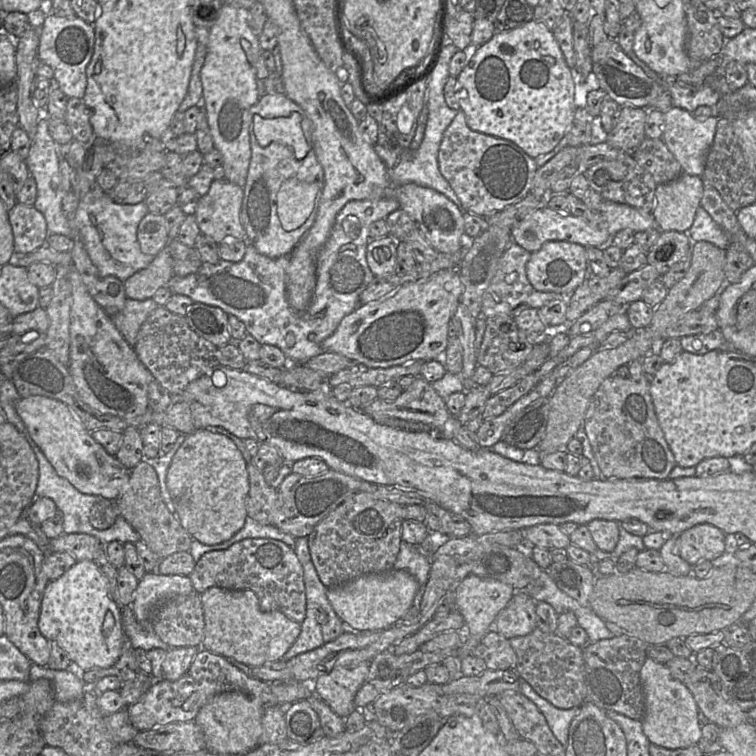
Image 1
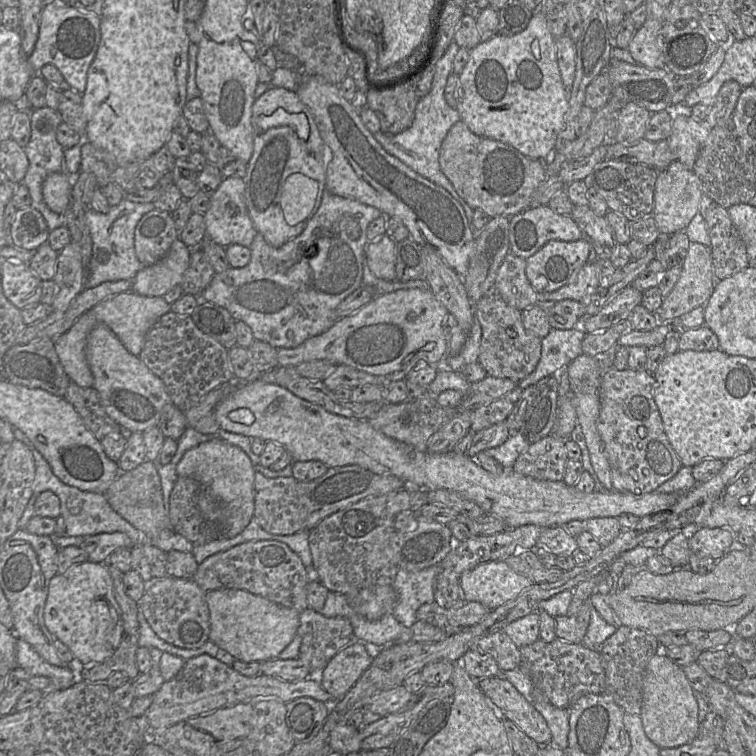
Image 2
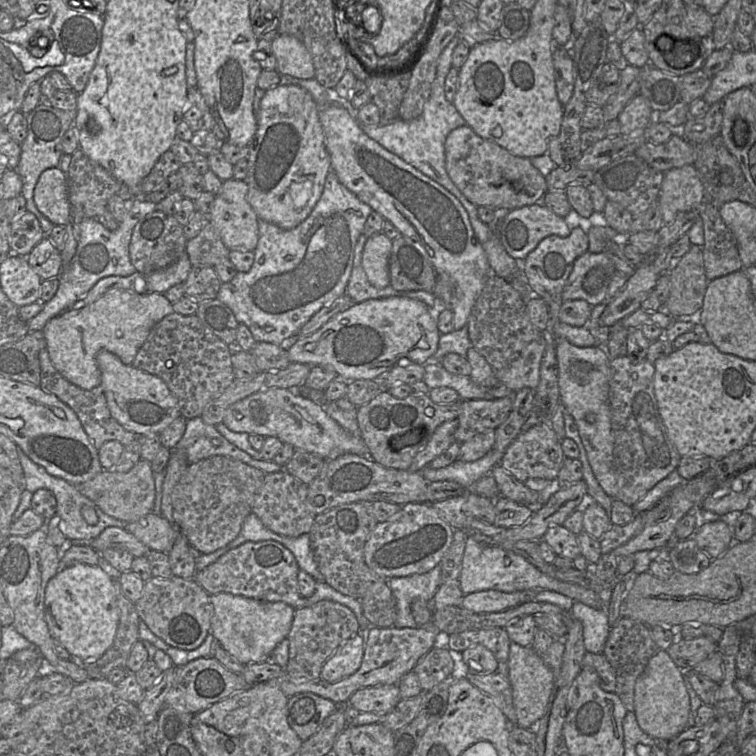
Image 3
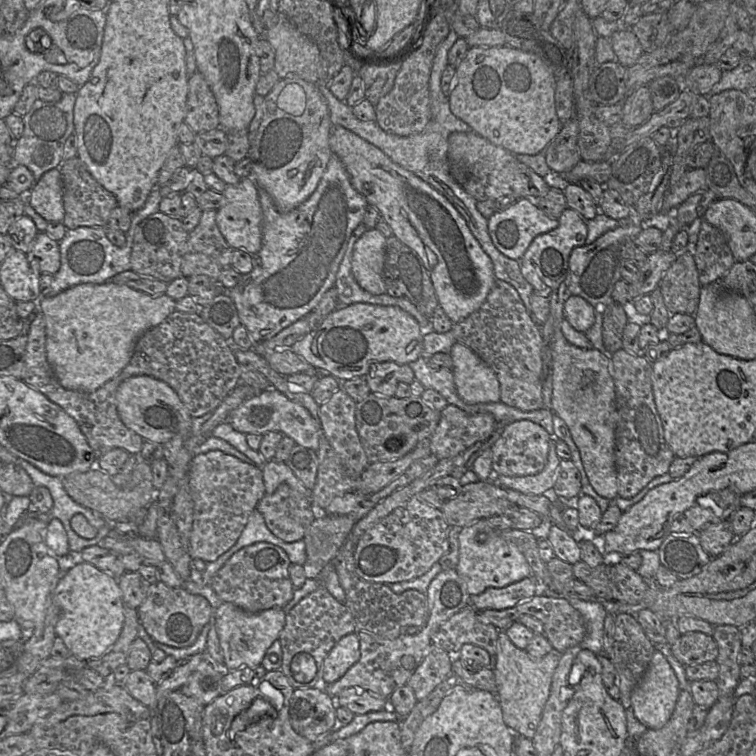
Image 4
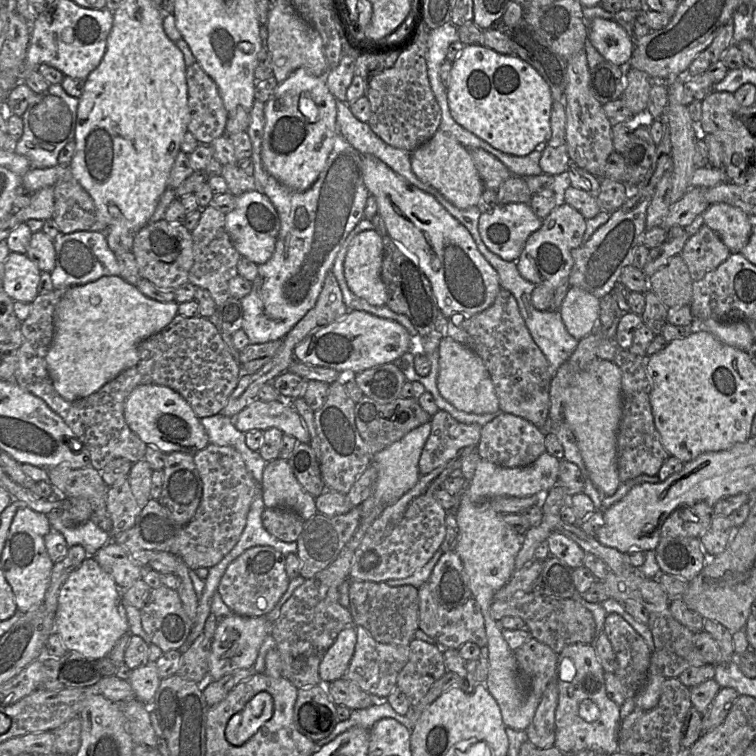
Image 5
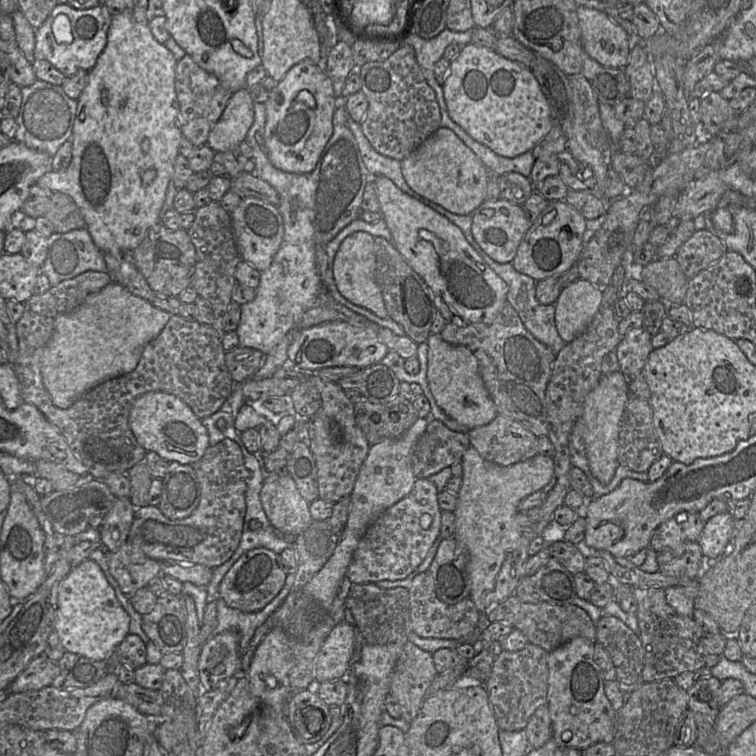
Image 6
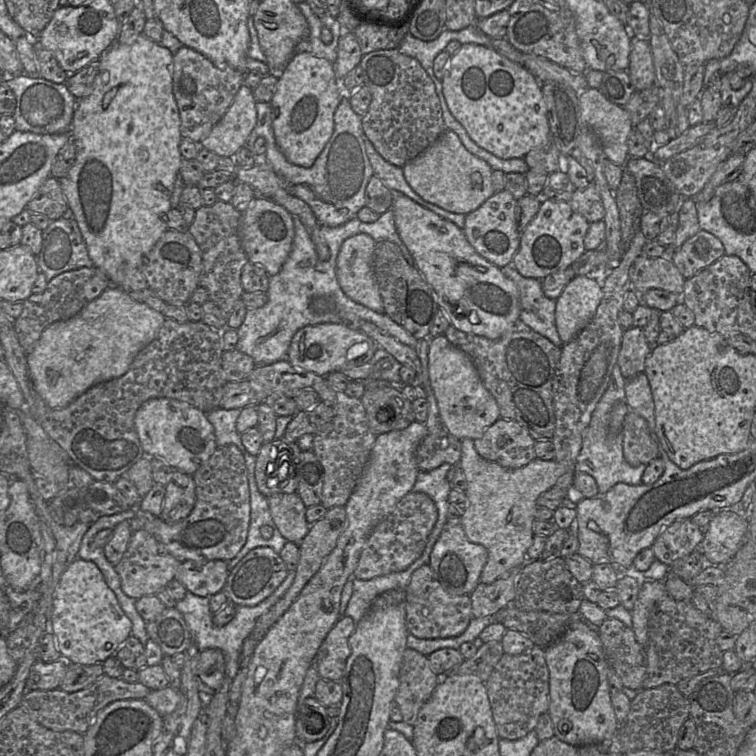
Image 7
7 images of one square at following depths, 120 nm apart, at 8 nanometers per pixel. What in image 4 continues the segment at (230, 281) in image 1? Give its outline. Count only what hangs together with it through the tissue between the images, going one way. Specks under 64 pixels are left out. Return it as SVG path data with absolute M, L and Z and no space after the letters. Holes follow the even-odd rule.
M333 153L331 158L329 159L327 167L323 173L323 176L321 177L321 180L318 183L316 190L310 195L310 197L307 200L305 200L303 203L301 203L298 207L296 207L292 211L287 213L279 212L276 209L270 195L262 188L258 188L258 194L263 212L261 249L256 254L251 255L252 265L253 265L252 271L245 275L241 274L241 279L238 282L238 284L232 289L225 290L225 292L233 300L236 306L241 325L243 325L247 329L249 337L251 338L254 344L261 343L265 340L274 337L284 328L290 326L291 324L300 320L304 316L308 315L318 305L325 292L335 286L336 274L339 269L339 265L343 259L343 256L345 254L345 251L347 249L349 239L354 229L356 229L356 227L360 223L363 223L365 210L366 207L368 206L366 199L359 192L357 192L352 186L349 175L343 163Z

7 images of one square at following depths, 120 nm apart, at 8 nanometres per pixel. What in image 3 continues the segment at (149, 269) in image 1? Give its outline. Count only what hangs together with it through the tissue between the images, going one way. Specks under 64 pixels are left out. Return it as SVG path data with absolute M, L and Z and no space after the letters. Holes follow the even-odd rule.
M184 253L171 265L146 275L148 292L165 293L176 284L183 284L192 268L187 253Z

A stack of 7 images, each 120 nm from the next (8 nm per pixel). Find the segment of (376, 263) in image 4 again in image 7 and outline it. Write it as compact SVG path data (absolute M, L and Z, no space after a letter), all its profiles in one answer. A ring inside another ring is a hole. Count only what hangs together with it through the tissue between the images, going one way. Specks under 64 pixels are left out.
M367 234L347 238L336 259L336 276L343 292L353 301L384 313L383 300L373 271L376 241Z

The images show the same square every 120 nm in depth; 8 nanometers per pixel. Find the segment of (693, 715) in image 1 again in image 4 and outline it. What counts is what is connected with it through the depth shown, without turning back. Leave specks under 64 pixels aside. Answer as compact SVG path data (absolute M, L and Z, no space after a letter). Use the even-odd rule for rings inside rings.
M658 650L631 693L635 717L647 729L660 729L670 719L681 689L666 657Z

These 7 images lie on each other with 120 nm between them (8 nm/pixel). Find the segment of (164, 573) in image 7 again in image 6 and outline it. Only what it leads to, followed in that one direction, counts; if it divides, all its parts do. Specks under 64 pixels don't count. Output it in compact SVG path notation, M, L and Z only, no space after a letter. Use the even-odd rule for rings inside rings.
M127 541L116 551L108 552L108 566L121 592L128 598L140 588L148 586L153 578L162 575L160 561L149 558L137 545Z

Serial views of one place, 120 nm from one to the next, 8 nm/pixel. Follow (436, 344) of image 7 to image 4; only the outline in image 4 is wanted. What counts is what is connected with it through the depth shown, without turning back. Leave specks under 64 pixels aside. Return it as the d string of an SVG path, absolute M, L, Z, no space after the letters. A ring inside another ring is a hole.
M456 342L450 350L459 397L469 404L500 401L499 382L487 364L470 348Z

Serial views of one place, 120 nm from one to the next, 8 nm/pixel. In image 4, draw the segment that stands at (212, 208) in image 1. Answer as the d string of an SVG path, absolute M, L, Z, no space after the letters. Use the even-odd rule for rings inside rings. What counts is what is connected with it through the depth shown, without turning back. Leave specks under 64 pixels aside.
M251 177L237 184L227 185L223 191L225 204L217 210L216 223L228 245L234 250L256 254L262 246L263 212L259 201L258 187Z

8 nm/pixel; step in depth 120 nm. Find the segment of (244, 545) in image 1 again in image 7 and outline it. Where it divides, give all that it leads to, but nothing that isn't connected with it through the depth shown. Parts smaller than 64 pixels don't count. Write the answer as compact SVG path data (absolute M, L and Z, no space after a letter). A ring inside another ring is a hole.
M256 547L230 571L223 591L236 606L254 606L269 597L288 572L272 548Z

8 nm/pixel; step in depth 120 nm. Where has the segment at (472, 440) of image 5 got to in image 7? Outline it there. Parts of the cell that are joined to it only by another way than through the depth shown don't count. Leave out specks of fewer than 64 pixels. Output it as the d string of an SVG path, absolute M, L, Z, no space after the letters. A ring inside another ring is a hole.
M447 429L428 433L416 450L416 460L420 471L431 471L444 463L459 465L461 459L461 440Z

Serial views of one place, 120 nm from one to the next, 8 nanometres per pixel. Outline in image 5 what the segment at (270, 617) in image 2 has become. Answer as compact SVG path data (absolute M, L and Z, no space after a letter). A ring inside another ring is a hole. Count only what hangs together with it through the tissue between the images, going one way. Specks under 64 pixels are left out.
M236 613L221 618L212 638L209 657L209 681L217 681L238 670L252 668L257 660L264 639L271 634L273 623L265 616L246 617Z

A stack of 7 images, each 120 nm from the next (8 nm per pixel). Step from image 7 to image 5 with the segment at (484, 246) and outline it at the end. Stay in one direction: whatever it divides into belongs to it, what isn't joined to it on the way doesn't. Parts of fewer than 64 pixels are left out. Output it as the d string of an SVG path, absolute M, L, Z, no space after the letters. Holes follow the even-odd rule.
M508 203L496 205L492 210L481 213L478 230L486 247L506 261L517 261L527 238L542 226L542 219L537 217L529 204Z

